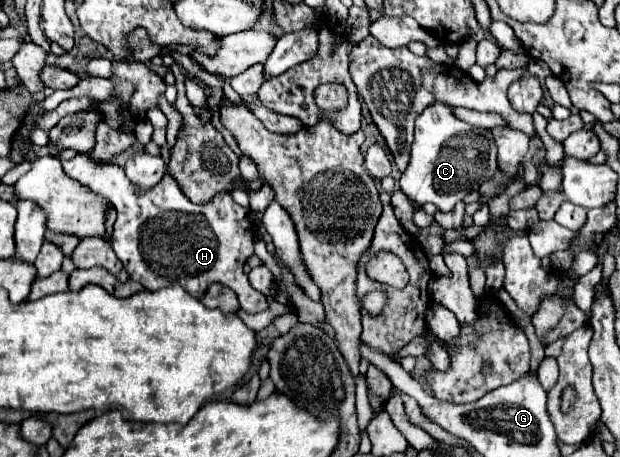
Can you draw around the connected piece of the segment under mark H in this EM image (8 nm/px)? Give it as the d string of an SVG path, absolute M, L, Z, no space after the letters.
M76 154L70 160L60 158L60 164L64 166L64 172L70 178L80 180L82 184L90 186L94 192L104 192L104 196L114 204L118 218L114 222L114 234L112 234L112 246L116 256L122 260L124 268L130 274L130 280L136 280L146 286L146 290L160 290L172 284L180 284L192 298L202 298L210 284L218 282L230 290L236 292L240 308L248 314L258 314L268 308L266 296L258 294L244 274L244 264L254 254L254 242L256 242L256 228L250 222L250 210L238 206L230 194L218 194L208 204L194 204L190 202L180 190L174 178L168 174L158 182L158 186L152 186L150 190L138 190L134 184L128 182L124 170L118 164L100 164L90 160L86 154Z

